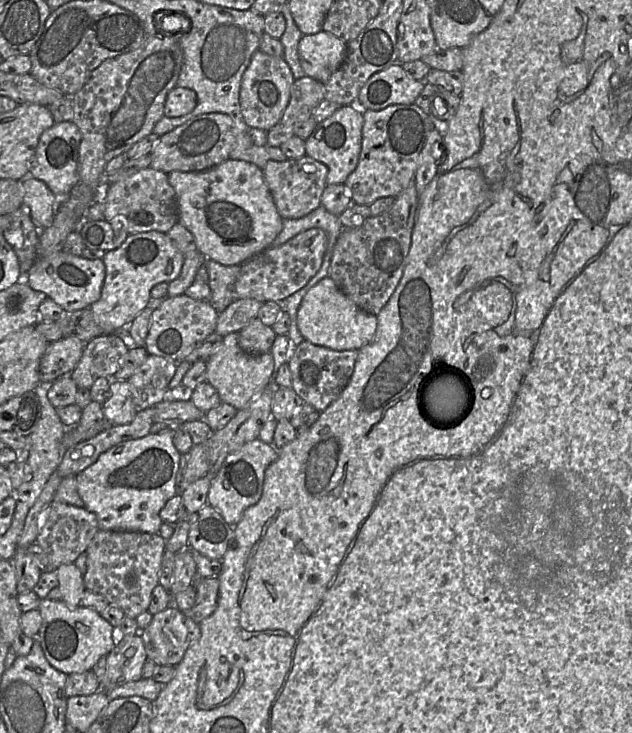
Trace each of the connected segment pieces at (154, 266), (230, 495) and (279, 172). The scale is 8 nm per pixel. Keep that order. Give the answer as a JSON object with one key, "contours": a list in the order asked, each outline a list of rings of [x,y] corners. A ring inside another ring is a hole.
{"contours":[[[[149,231],[129,234],[117,249],[105,252],[105,279],[101,297],[90,306],[95,321],[104,334],[123,334],[143,311],[151,299],[151,289],[159,283],[170,283],[181,273],[184,254],[173,244],[166,233]]],[[[258,438],[245,443],[226,457],[220,470],[211,479],[207,503],[234,527],[241,520],[244,511],[261,498],[265,471],[277,458],[278,449],[273,444],[267,444]]],[[[304,155],[285,161],[270,160],[264,166],[263,175],[282,219],[299,219],[321,205],[321,197],[327,186],[328,168],[323,163]]]]}

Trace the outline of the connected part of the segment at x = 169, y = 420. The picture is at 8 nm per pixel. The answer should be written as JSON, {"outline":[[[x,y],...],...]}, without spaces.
{"outline":[[[190,399],[163,400],[153,407],[155,408],[153,423],[163,423],[174,430],[184,422],[205,419],[205,413]]]}

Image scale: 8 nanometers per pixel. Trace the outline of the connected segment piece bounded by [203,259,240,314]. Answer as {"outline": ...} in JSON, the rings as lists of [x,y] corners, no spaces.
{"outline":[[[209,259],[203,265],[209,276],[210,303],[220,314],[235,300],[234,284],[240,273],[240,266],[226,266]]]}

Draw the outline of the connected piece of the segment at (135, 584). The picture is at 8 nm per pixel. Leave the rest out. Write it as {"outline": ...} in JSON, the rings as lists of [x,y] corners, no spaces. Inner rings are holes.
{"outline":[[[99,530],[86,550],[87,569],[83,576],[85,589],[103,595],[110,605],[121,609],[126,617],[136,619],[139,614],[148,611],[152,591],[159,584],[165,543],[166,540],[159,533]]]}

